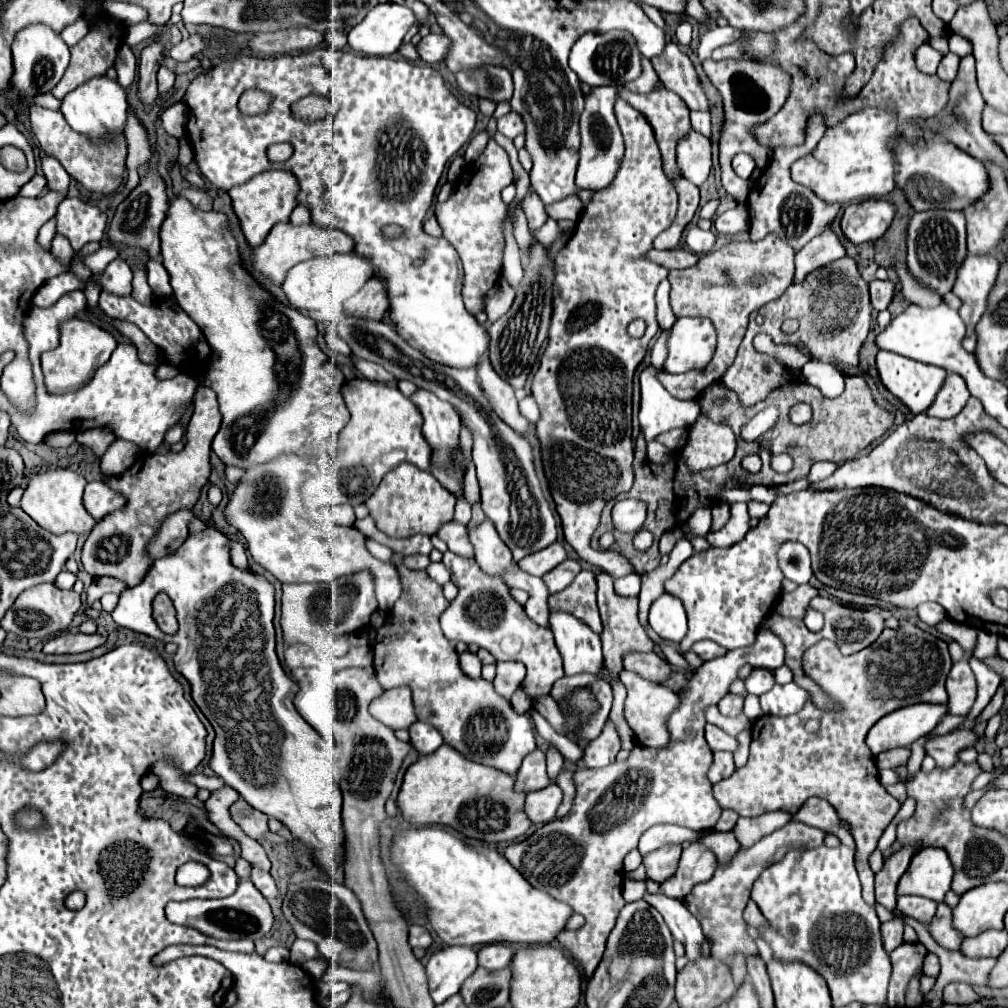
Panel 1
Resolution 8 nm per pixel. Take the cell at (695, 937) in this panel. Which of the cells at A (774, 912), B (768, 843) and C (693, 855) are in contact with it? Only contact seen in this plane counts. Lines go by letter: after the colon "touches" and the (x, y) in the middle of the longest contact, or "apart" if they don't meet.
A: apart
B: touches (696, 918)
C: touches (670, 896)

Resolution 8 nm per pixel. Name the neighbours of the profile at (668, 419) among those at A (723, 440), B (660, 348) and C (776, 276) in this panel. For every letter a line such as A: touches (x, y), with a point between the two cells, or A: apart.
A: touches (694, 422)
B: touches (656, 365)
C: touches (668, 391)

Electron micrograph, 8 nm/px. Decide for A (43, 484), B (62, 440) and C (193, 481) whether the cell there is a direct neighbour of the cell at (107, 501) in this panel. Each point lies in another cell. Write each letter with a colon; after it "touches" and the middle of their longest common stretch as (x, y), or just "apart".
A: touches (84, 505)
B: apart
C: touches (116, 492)

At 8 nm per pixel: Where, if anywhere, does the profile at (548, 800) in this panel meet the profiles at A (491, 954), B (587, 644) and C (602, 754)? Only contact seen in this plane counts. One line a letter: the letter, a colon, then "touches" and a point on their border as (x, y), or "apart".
A: apart
B: apart
C: apart

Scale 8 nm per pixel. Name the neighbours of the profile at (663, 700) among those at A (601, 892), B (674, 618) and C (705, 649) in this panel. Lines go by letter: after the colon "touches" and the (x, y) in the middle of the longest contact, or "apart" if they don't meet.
A: touches (666, 728)
B: apart
C: apart

